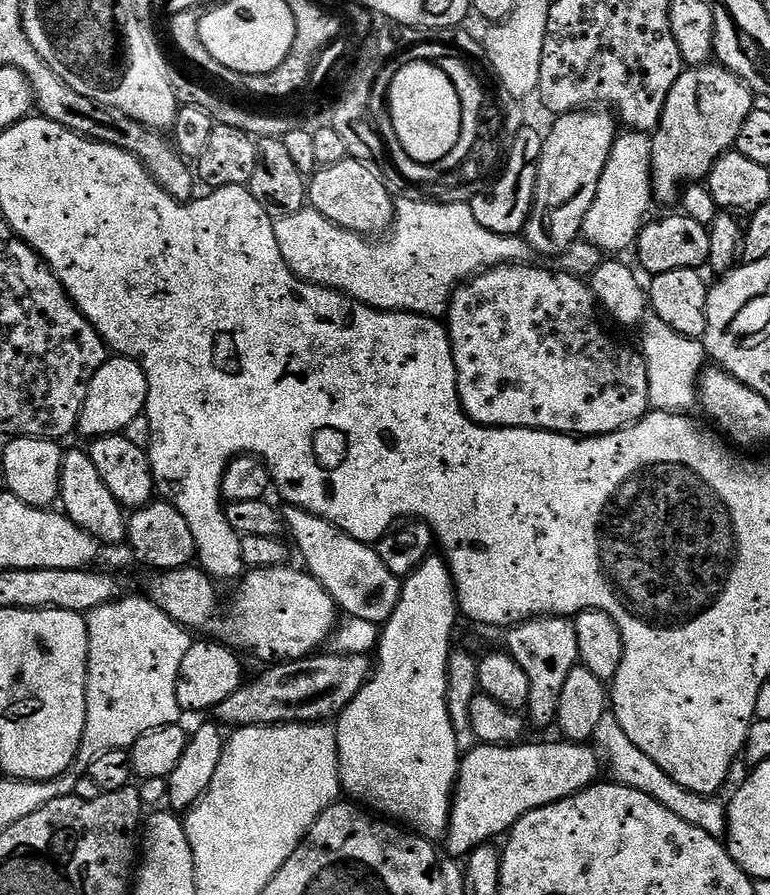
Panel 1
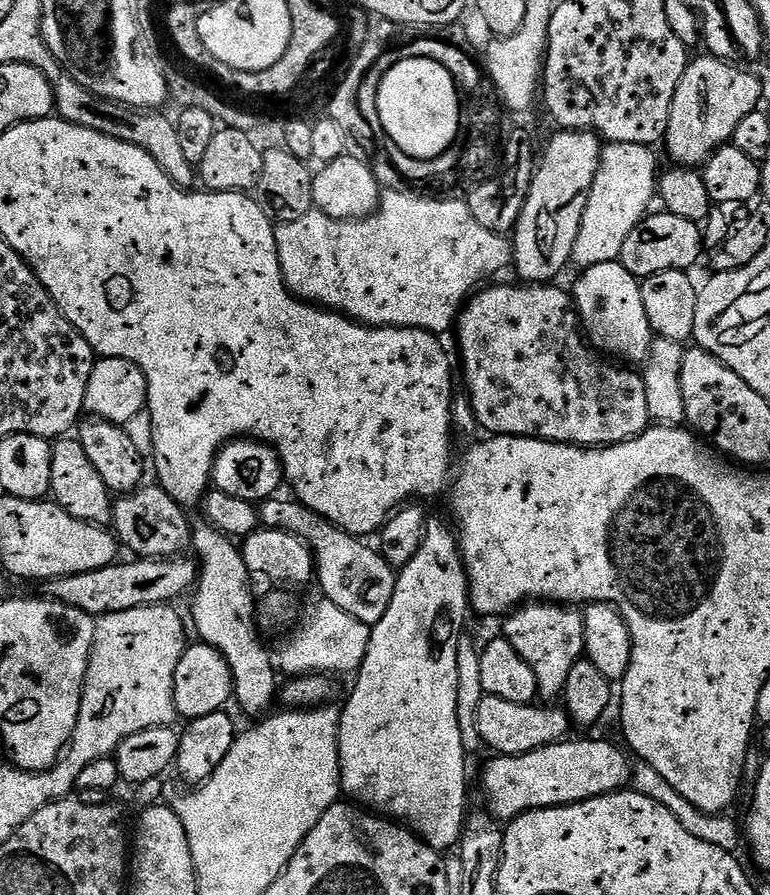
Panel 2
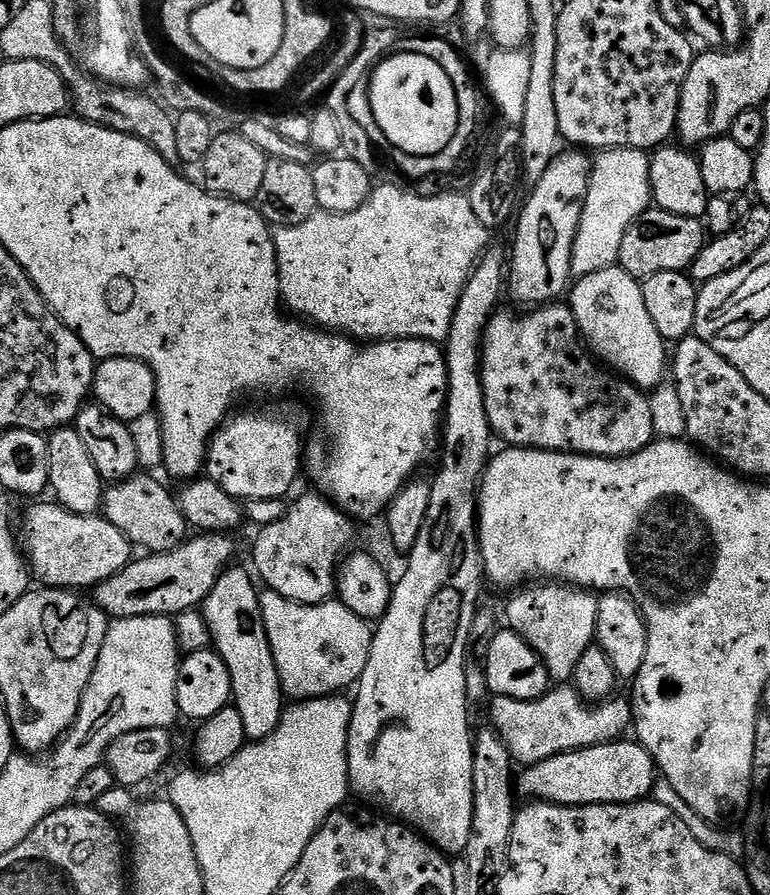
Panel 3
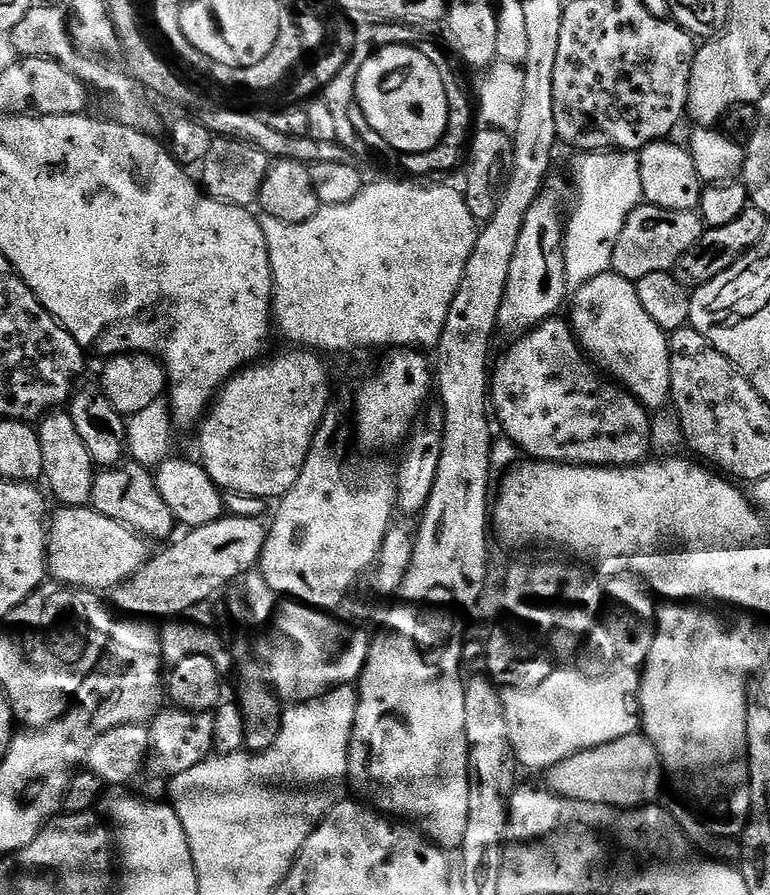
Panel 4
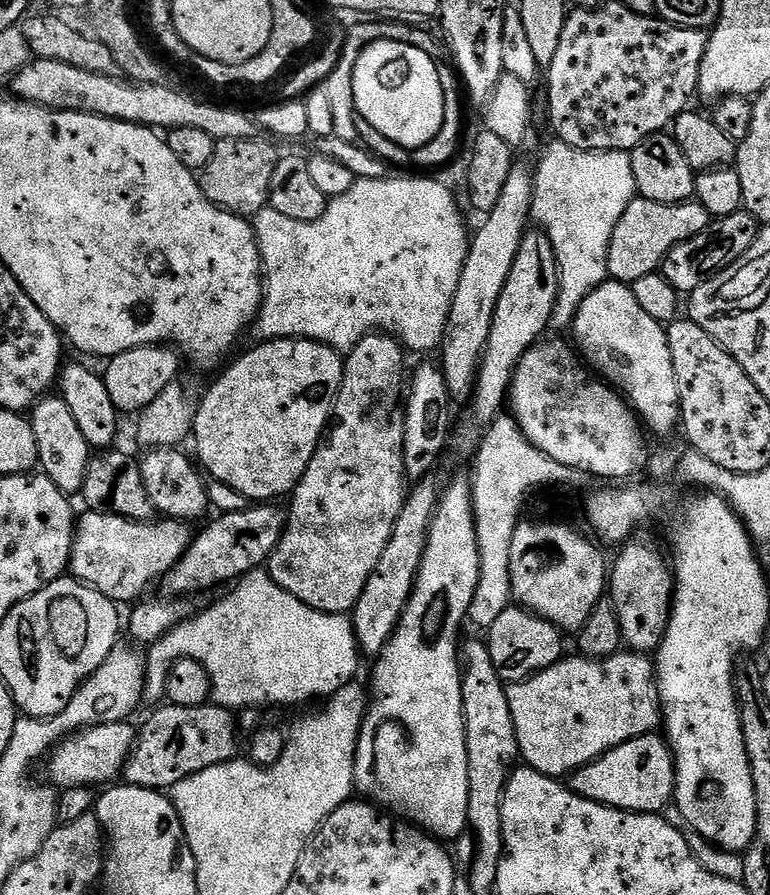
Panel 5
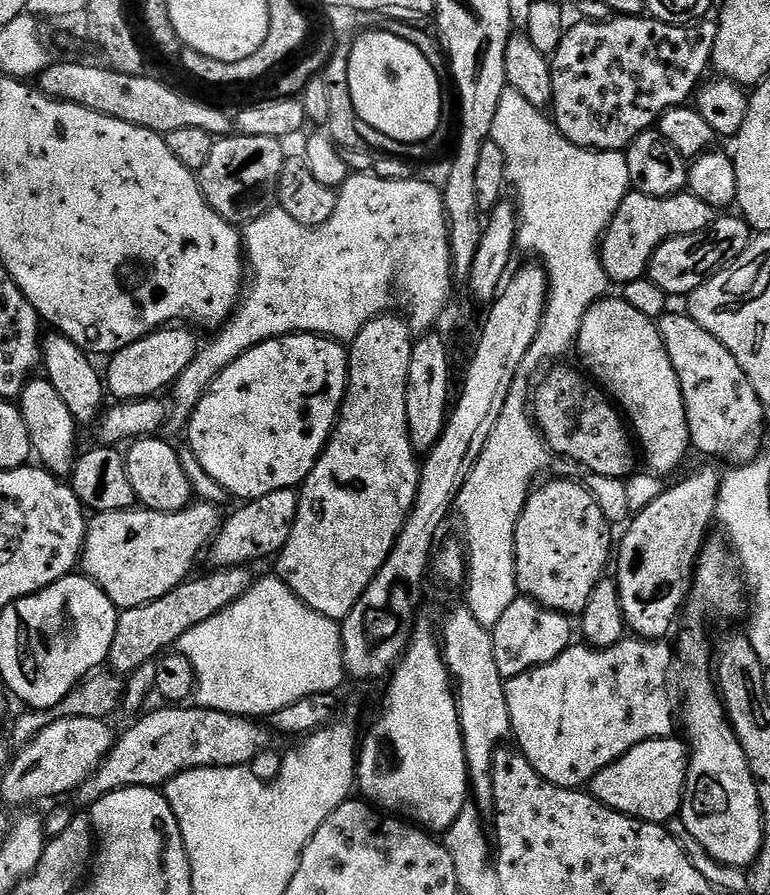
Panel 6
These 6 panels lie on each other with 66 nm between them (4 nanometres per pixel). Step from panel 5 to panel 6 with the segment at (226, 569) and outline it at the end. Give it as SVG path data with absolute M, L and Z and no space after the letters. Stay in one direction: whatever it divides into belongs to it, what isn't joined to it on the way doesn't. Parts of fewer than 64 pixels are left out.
M297 489L274 490L274 494L266 494L266 498L247 501L232 517L221 523L220 531L217 532L215 540L210 545L212 552L213 569L218 568L242 568L255 565L255 560L264 560L279 556L280 551L286 546L290 538L290 530L294 530L294 518L298 518L298 506L300 505L300 494Z

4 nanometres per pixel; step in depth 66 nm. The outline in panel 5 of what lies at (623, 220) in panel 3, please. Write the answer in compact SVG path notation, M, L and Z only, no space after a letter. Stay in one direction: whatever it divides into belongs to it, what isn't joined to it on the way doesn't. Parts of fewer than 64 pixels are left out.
M552 142L541 154L540 161L534 164L534 179L532 220L541 224L537 225L552 243L560 275L560 293L552 312L551 327L571 329L585 298L609 279L608 251L614 226L618 226L618 218L626 214L626 206L630 206L630 202L638 196L632 158L627 152L587 152L569 144Z

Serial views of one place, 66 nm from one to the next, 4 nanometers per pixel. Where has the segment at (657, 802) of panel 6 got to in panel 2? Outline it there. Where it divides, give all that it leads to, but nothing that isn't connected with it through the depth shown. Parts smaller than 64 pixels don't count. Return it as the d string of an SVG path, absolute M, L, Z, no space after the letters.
M572 739L526 756L495 757L496 761L484 772L484 788L496 803L496 812L504 822L511 822L533 808L563 808L629 787L628 779L631 776L633 779L634 764L632 768L629 753L623 747L620 749L608 740Z

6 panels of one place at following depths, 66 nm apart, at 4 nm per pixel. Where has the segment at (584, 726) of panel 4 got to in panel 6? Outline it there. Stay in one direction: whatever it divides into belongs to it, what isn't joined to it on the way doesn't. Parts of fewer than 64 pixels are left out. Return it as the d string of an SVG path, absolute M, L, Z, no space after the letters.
M625 638L618 641L614 646L609 648L593 648L591 646L573 646L567 648L558 658L554 658L554 662L543 664L537 668L532 668L529 672L523 672L517 676L509 676L504 681L504 689L506 690L506 706L510 706L510 722L512 723L512 736L516 740L515 747L520 755L525 756L530 762L530 766L534 766L534 770L546 782L550 782L559 788L570 788L573 790L583 789L585 786L591 785L592 779L601 772L606 766L610 766L618 758L622 758L622 754L626 754L626 750L630 750L634 746L638 746L638 742L646 742L647 740L657 740L659 736L673 735L674 729L678 724L678 712L672 709L672 648L668 642L658 640L641 640L639 638Z

